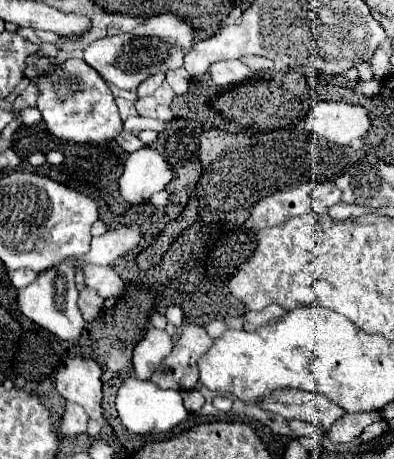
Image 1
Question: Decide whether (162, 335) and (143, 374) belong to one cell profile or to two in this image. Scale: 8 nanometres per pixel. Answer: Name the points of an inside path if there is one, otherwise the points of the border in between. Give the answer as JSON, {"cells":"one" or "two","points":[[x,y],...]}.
{"cells":"one","points":[[142,367]]}

